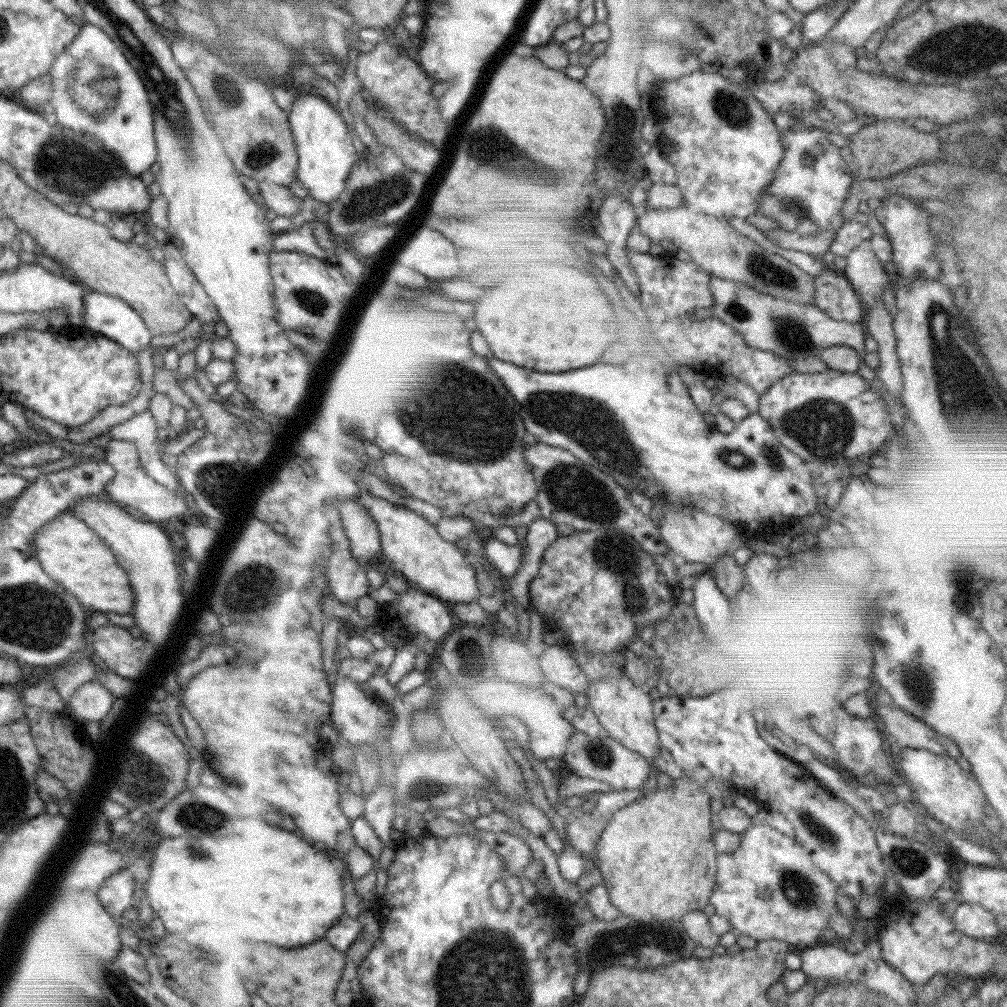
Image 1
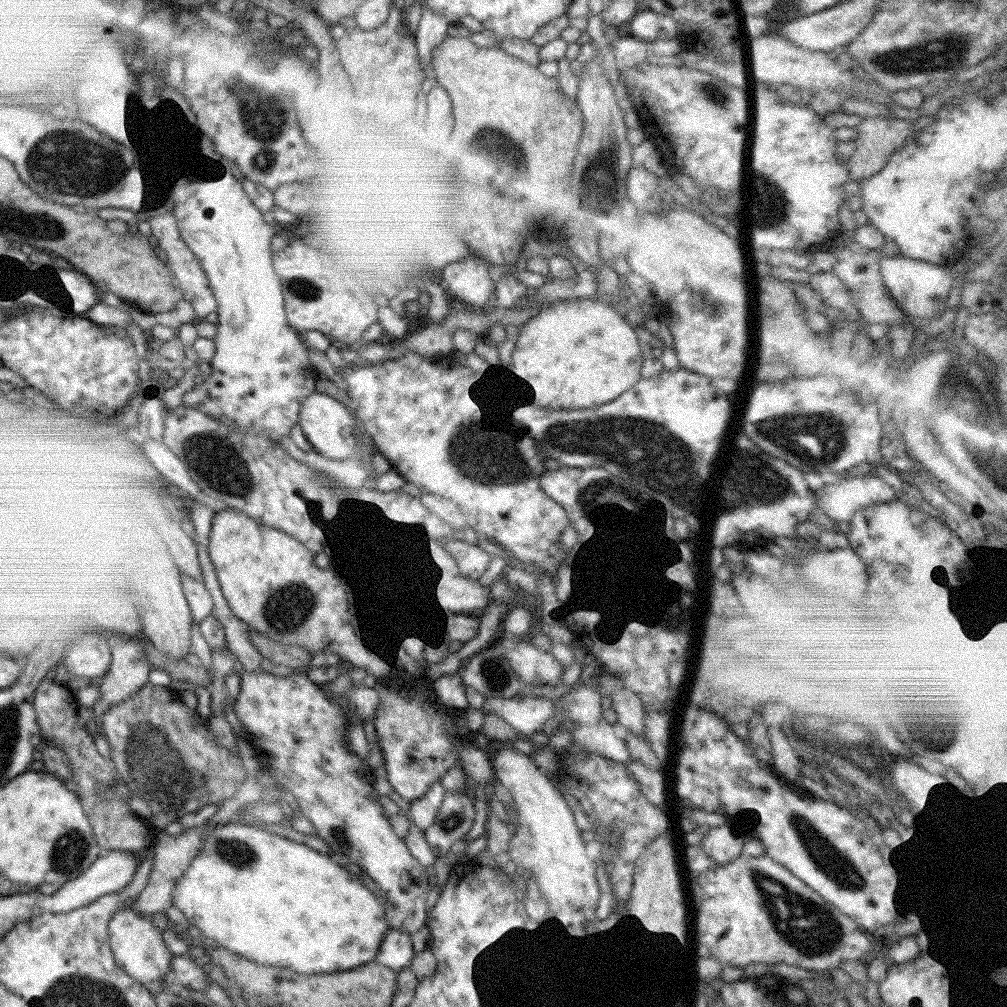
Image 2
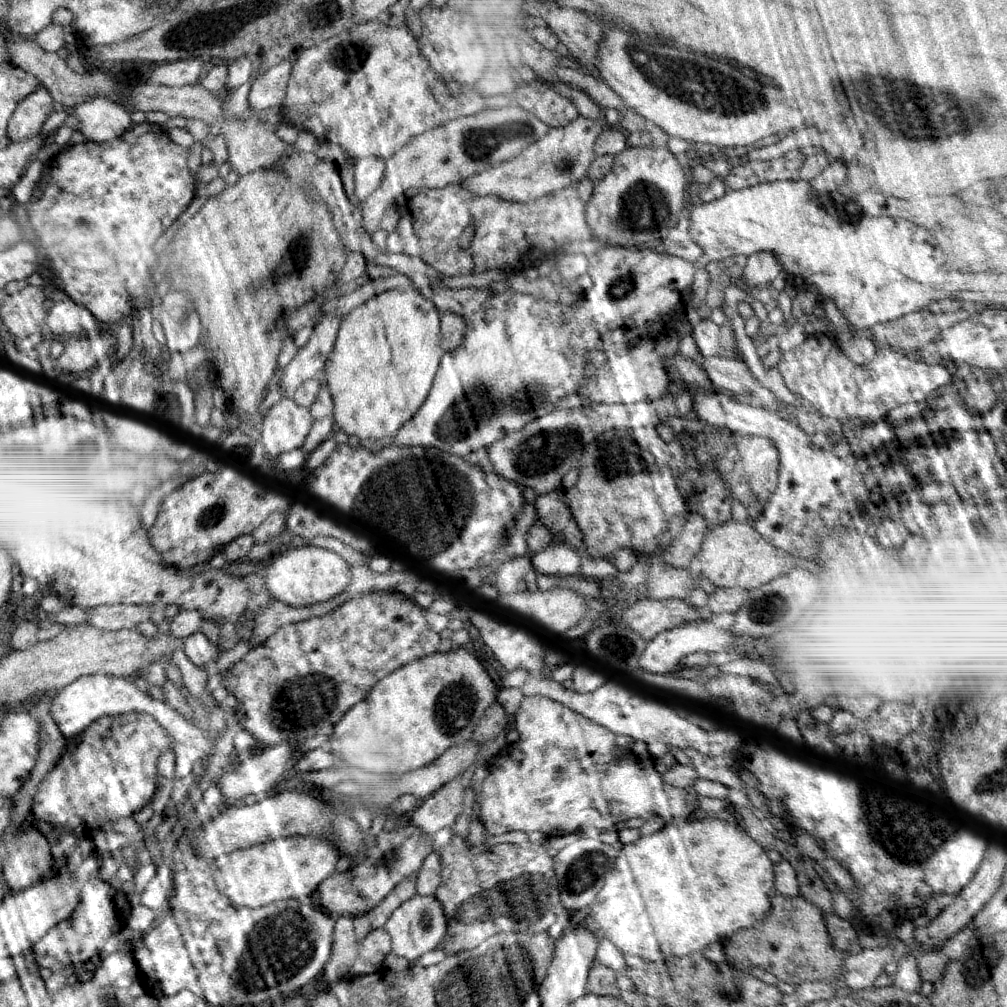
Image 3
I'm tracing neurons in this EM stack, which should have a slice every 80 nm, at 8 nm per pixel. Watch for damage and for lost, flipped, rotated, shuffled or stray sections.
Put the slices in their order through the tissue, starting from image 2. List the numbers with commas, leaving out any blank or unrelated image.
2, 1, 3

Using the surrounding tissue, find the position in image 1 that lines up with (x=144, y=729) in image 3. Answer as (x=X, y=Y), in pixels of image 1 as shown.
(x=124, y=380)

